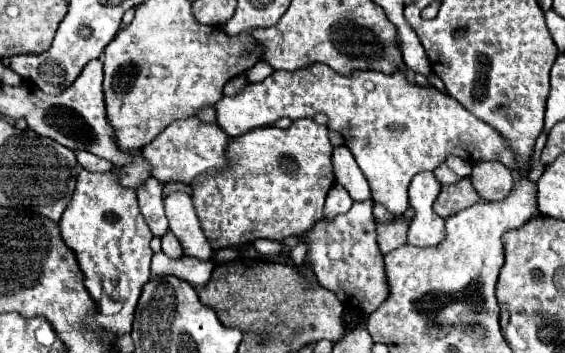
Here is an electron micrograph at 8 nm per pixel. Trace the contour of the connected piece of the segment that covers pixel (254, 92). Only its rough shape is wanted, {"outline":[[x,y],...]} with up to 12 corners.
{"outline":[[327,64],[275,70],[215,104],[231,138],[329,118],[395,216],[449,154],[515,154],[433,86]]}

